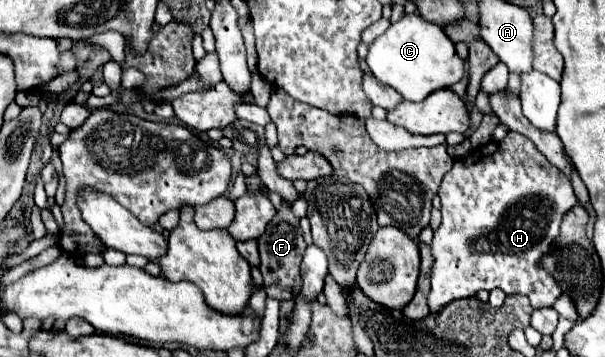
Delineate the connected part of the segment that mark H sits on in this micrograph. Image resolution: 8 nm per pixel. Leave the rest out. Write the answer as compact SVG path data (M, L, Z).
M510 131L506 135L504 141L500 143L486 143L478 149L472 151L470 157L464 157L464 159L456 159L454 161L454 167L444 175L442 179L442 185L438 189L438 195L442 199L442 223L440 227L436 229L434 233L434 239L432 239L432 255L434 255L434 267L432 267L432 289L430 289L430 309L432 313L440 311L442 305L454 301L454 299L464 299L464 297L474 297L480 289L486 289L486 291L492 291L492 289L502 289L506 295L514 295L514 293L520 293L520 295L526 295L530 301L532 301L532 307L534 309L542 309L542 307L552 307L554 301L562 295L558 283L554 281L554 277L550 273L546 273L544 269L538 267L538 259L548 251L550 243L558 237L558 227L560 227L560 221L562 221L562 215L566 211L570 211L570 207L574 207L578 201L576 201L576 195L572 191L572 185L570 185L570 179L566 179L566 175L562 175L536 147L534 143L530 143L530 139L526 139L524 135L518 135L514 131Z

